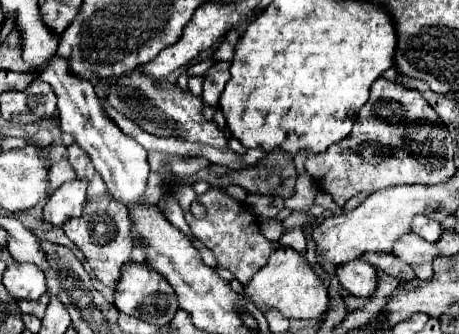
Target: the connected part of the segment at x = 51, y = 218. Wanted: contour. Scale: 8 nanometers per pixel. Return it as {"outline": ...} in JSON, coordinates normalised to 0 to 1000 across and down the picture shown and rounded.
{"outline":[[[187,539],[139,545],[100,605],[92,653],[113,677],[135,677],[144,659],[179,641],[179,617],[187,605]]]}

